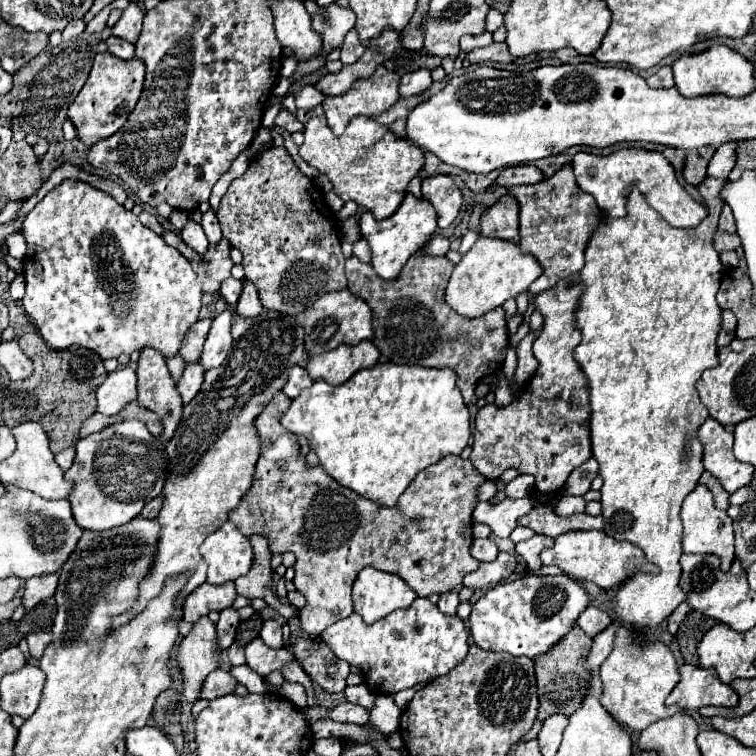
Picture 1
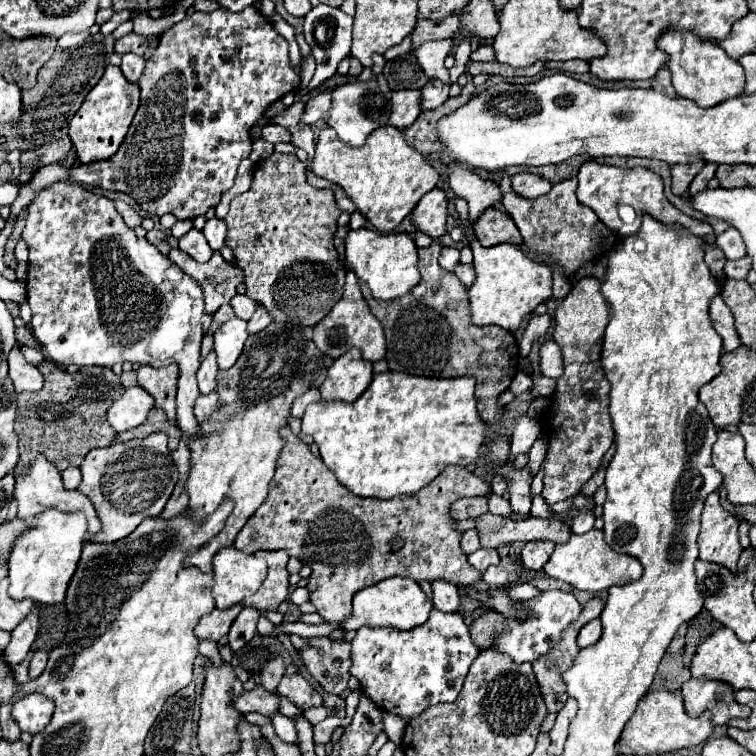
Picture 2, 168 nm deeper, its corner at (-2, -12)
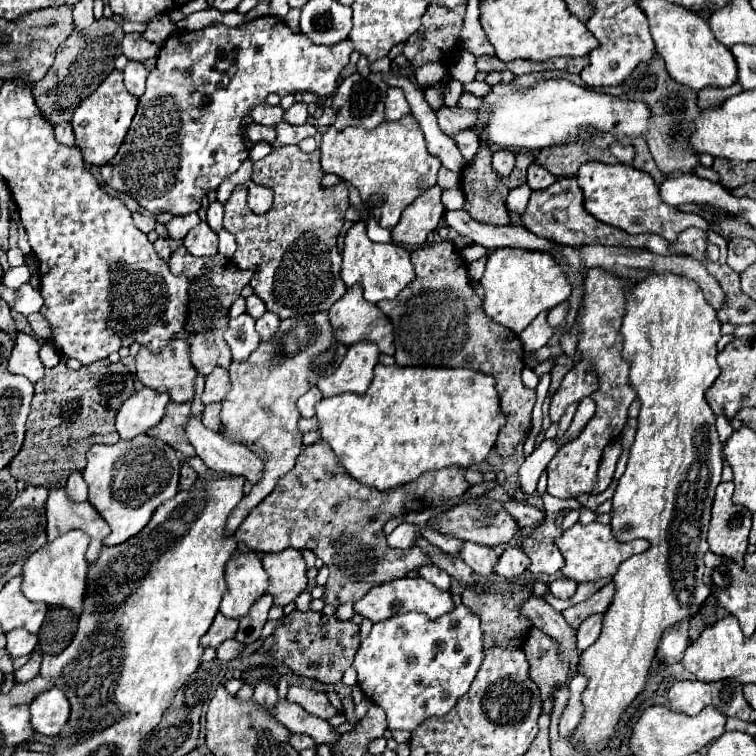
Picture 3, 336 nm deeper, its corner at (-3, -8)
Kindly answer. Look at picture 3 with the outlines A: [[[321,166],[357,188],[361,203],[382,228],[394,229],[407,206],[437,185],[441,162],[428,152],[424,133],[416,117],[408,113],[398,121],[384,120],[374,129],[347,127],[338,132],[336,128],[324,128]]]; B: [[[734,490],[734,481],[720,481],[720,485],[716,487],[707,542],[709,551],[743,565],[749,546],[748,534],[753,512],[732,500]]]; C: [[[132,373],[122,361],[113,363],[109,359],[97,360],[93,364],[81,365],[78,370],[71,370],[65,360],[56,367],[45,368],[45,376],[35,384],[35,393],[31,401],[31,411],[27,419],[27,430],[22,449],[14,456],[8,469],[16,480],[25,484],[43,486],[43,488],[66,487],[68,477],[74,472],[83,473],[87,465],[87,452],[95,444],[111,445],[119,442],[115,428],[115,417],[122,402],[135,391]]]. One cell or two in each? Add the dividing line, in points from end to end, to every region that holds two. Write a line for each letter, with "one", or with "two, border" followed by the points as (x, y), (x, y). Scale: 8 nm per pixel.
A: one
B: one
C: one

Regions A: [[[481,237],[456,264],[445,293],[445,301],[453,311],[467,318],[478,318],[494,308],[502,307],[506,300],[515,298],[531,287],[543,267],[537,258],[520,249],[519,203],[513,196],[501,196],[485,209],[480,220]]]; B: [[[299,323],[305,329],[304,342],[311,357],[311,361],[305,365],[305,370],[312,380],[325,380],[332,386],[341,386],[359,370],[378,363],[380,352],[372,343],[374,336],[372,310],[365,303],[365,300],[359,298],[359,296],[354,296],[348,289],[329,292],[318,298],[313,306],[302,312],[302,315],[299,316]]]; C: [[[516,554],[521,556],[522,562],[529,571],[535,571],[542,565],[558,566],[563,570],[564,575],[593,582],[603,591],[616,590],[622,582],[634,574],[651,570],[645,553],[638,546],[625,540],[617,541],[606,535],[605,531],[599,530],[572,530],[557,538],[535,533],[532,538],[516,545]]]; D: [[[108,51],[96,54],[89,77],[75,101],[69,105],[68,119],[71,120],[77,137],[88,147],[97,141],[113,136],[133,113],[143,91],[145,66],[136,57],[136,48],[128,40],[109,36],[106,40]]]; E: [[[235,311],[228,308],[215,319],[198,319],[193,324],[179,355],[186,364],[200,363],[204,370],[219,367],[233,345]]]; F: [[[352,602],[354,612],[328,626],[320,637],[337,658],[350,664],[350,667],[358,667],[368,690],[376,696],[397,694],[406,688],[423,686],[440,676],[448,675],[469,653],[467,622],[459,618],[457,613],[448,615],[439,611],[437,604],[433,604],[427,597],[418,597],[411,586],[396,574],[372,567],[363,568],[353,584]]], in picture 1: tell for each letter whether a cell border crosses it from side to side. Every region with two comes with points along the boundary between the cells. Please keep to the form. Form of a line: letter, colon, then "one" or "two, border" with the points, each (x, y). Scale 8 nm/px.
A: two, border (481, 236), (500, 237), (517, 243)
B: two, border (371, 341), (363, 339), (352, 345), (340, 343), (333, 349), (322, 351), (311, 357)
C: two, border (554, 538), (553, 544), (539, 554), (542, 564)
D: two, border (108, 51), (121, 59), (135, 58)
E: two, border (212, 319), (200, 353), (200, 362)
F: two, border (418, 597), (407, 607), (392, 611), (371, 623), (365, 622), (354, 612)

